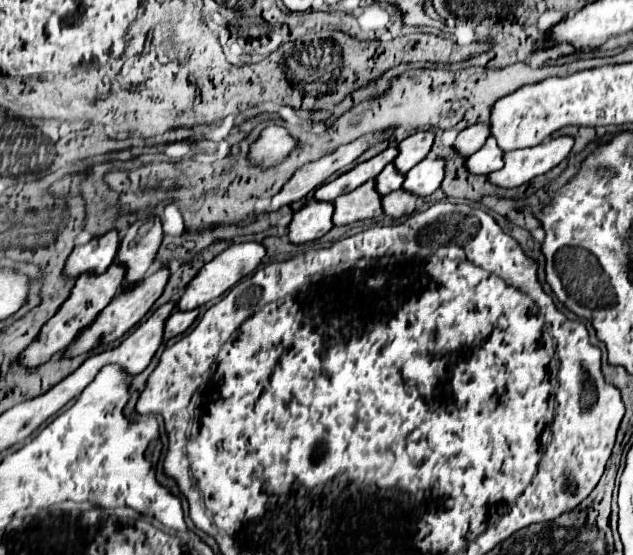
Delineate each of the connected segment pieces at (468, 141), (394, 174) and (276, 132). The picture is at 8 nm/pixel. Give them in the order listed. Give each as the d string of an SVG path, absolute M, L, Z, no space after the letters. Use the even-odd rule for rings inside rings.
M475 123L467 129L463 129L455 141L455 149L461 153L461 155L473 155L475 151L479 151L479 147L483 147L483 143L487 141L487 137L491 135L489 131L489 123Z
M389 163L389 165L377 175L377 191L379 191L381 195L387 195L387 193L391 193L391 191L395 191L395 189L401 189L401 187L403 187L403 181L405 181L405 175L399 173L393 163Z
M271 125L267 127L261 137L251 145L251 153L249 153L249 159L263 165L263 167L269 167L269 165L277 165L281 163L289 153L291 149L297 147L297 141L287 133L285 127L279 127L279 125Z

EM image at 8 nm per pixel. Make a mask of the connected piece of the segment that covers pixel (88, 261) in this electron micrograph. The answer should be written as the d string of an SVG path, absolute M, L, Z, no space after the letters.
M113 229L105 235L93 237L89 243L79 245L67 257L67 275L77 277L83 271L107 271L119 249L119 233Z

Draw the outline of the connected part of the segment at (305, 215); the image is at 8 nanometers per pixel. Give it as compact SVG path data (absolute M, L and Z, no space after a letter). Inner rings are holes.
M313 201L301 207L291 225L289 225L289 239L291 243L307 243L323 237L333 227L333 203Z

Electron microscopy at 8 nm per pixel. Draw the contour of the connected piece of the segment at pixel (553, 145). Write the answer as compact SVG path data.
M561 135L529 149L511 151L505 155L505 167L501 171L491 173L489 181L499 187L519 187L535 179L537 175L547 173L563 159L567 159L571 147L573 147L573 137Z

